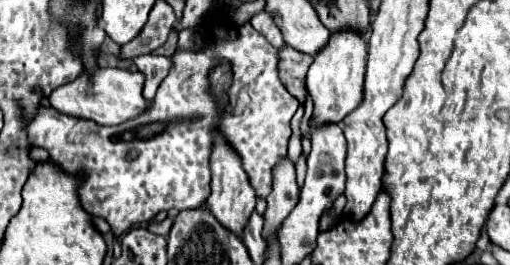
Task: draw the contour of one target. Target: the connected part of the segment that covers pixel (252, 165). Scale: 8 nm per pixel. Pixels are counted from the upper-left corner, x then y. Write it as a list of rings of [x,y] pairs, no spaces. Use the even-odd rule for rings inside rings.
[[[243,23],[237,25],[235,39],[211,41],[199,51],[177,49],[171,57],[171,71],[145,113],[121,125],[103,127],[93,125],[93,121],[65,117],[53,107],[39,107],[35,119],[27,125],[27,133],[37,147],[49,151],[65,173],[83,177],[77,189],[81,207],[89,215],[109,221],[115,237],[121,237],[137,223],[151,221],[159,211],[185,211],[205,205],[211,195],[211,127],[221,127],[221,135],[241,157],[257,197],[265,199],[273,187],[275,165],[287,155],[291,117],[299,107],[279,79],[277,61],[279,51],[251,23]],[[221,61],[227,61],[233,73],[225,107],[219,107],[209,91],[209,73]],[[153,123],[163,123],[165,129],[151,133]]]

